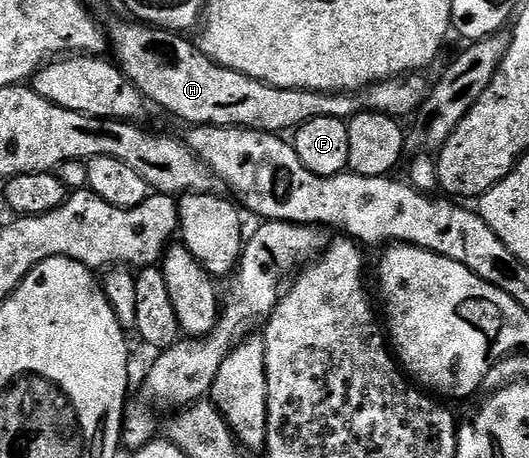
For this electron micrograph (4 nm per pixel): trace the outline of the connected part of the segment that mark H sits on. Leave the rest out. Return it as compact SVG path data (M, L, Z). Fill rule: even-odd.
M126 18L115 19L106 24L105 34L109 40L109 51L113 56L123 76L143 94L148 104L156 103L163 111L176 115L186 125L196 127L245 127L252 131L270 131L272 133L294 132L301 125L313 121L317 117L333 117L350 121L354 115L362 111L372 111L392 117L414 116L419 106L427 100L429 83L426 83L419 73L395 75L381 83L372 83L362 91L351 93L330 93L328 91L302 91L301 89L281 89L268 83L257 81L245 73L237 73L228 67L213 62L205 52L199 50L194 42L182 39L182 34L172 33L167 29L152 27L138 21L128 21Z

